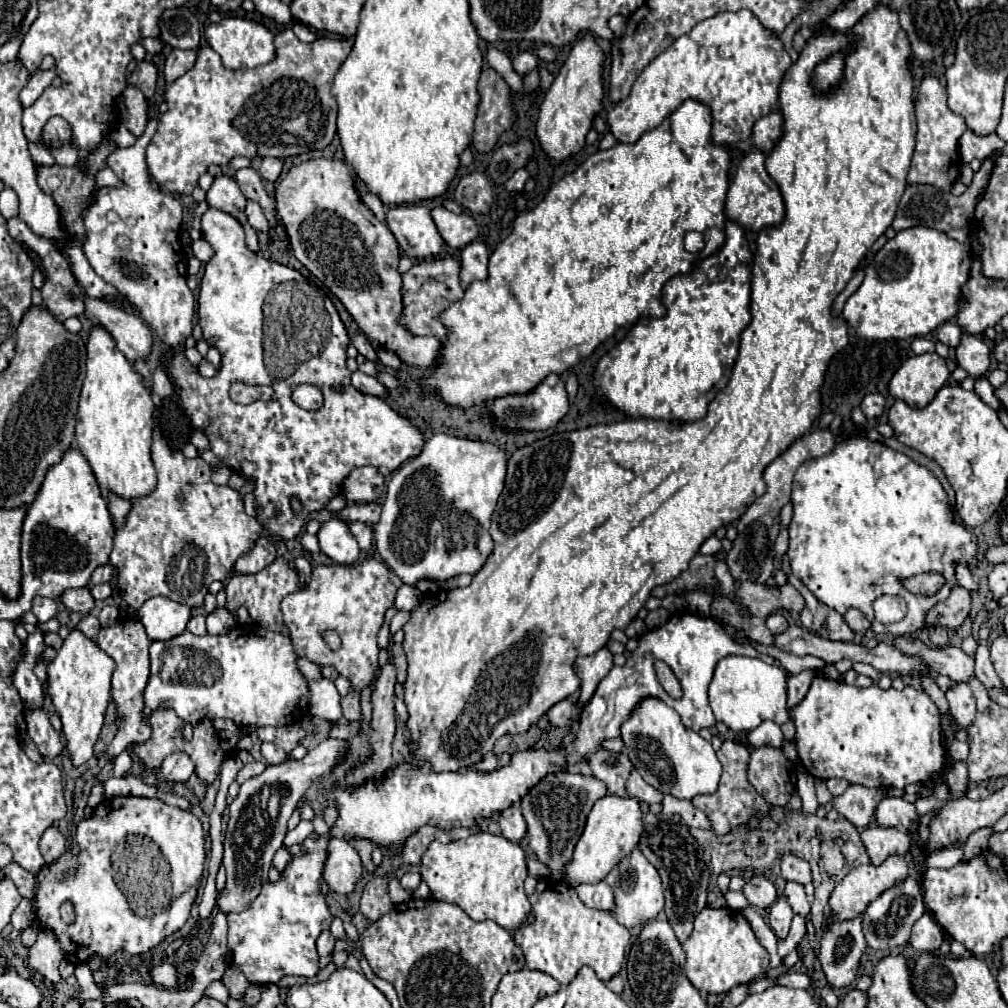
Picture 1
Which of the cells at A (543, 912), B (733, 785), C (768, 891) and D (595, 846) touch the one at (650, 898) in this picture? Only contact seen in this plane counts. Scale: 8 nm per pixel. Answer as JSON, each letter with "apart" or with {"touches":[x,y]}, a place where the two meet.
{"A":{"touches":[618,921]},"B":"apart","C":"apart","D":{"touches":[619,861]}}

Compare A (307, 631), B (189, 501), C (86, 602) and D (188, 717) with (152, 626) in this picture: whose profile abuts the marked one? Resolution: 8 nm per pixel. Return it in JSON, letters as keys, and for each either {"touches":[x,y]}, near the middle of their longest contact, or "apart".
{"A":"apart","B":{"touches":[166,597]},"C":"apart","D":{"touches":[169,638]}}

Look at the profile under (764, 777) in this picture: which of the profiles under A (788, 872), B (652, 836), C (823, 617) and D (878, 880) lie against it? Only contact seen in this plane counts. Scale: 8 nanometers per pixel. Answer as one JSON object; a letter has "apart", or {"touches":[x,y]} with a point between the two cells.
{"A":"apart","B":"apart","C":"apart","D":"apart"}

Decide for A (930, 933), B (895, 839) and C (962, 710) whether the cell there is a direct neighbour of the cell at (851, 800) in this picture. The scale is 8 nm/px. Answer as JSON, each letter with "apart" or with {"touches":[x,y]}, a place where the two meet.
{"A":"apart","B":{"touches":[866,826]},"C":"apart"}

